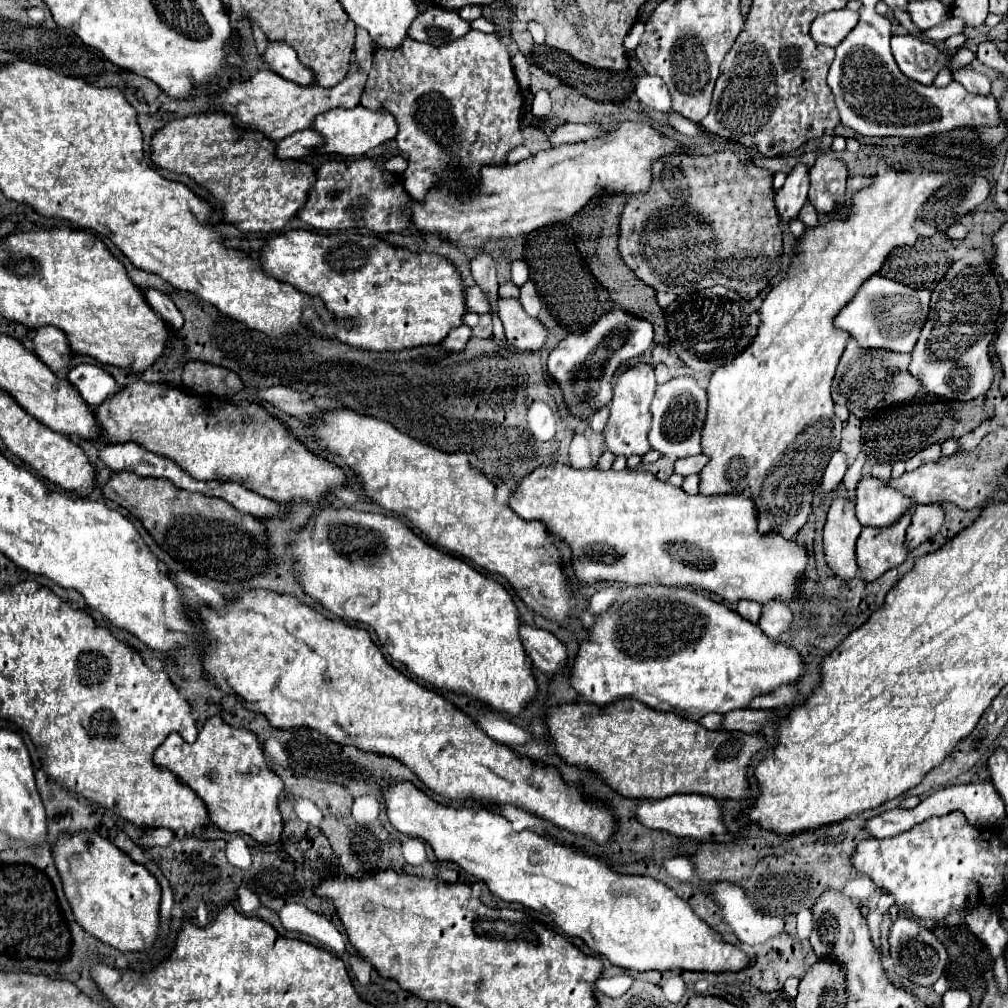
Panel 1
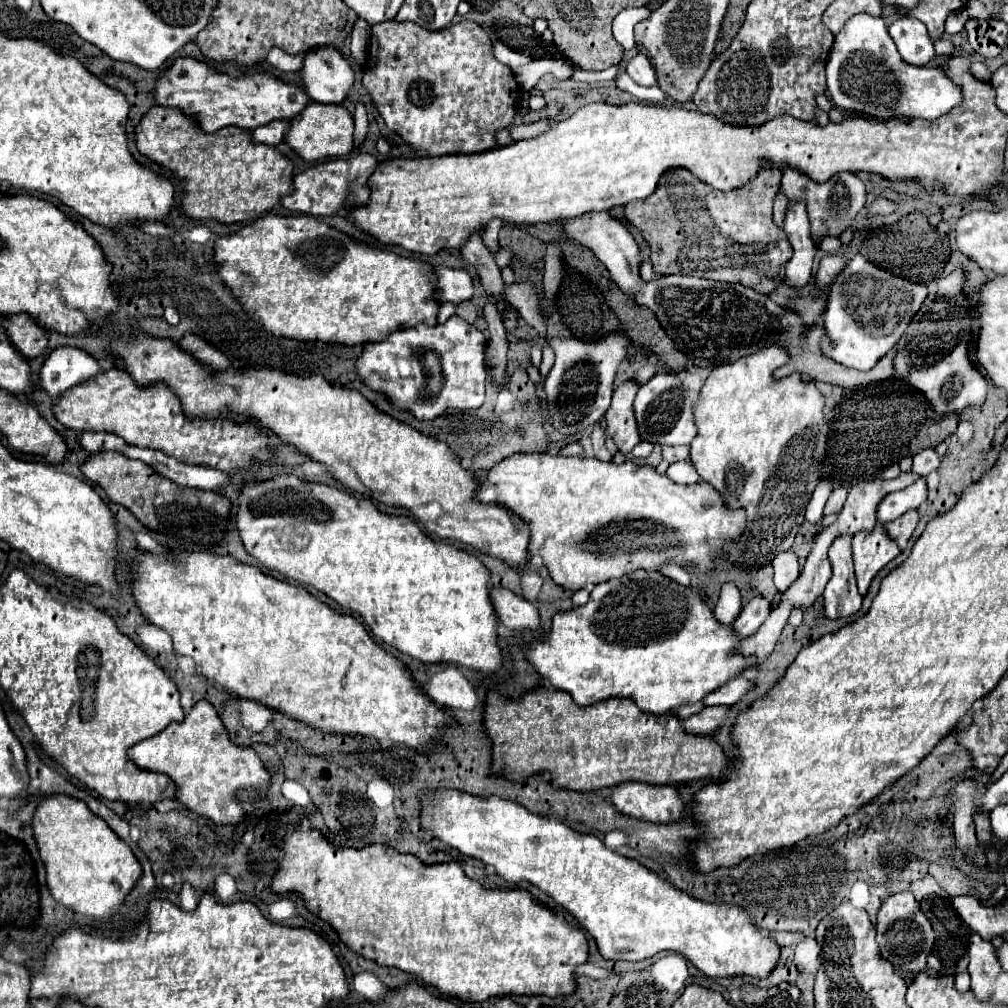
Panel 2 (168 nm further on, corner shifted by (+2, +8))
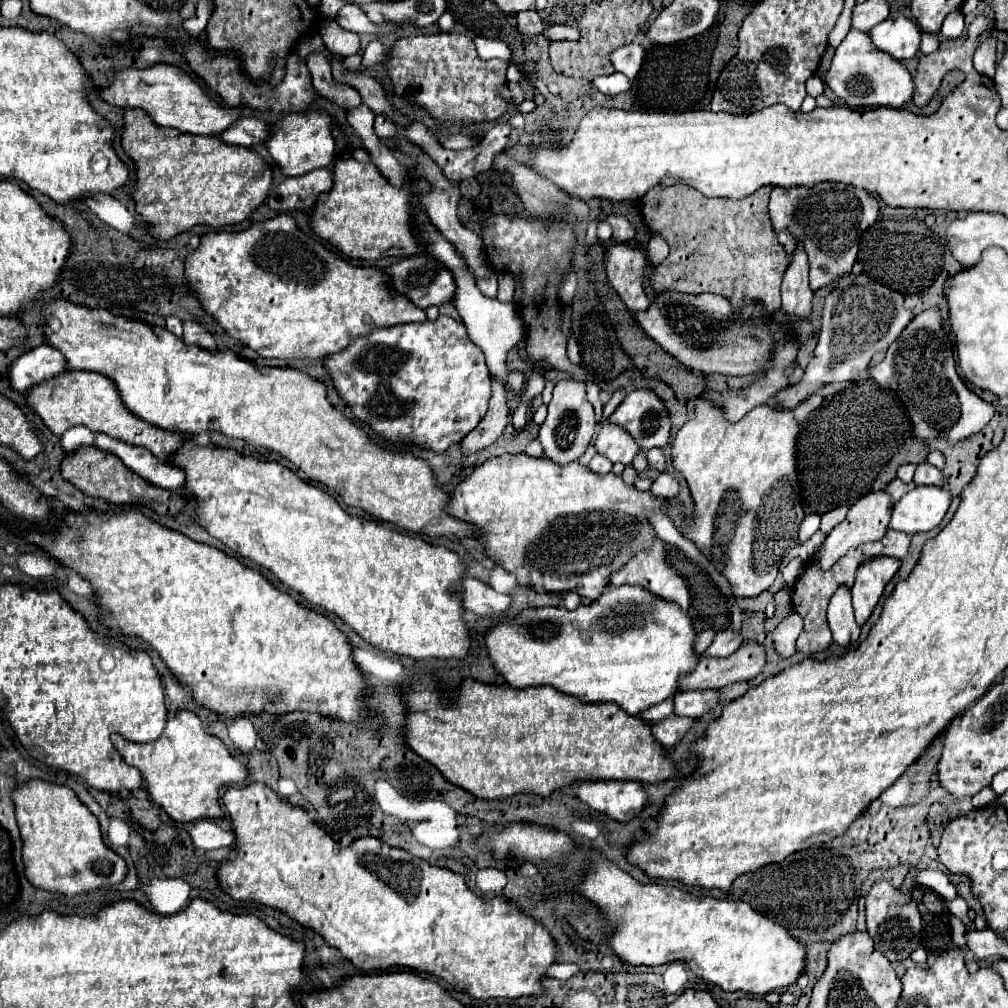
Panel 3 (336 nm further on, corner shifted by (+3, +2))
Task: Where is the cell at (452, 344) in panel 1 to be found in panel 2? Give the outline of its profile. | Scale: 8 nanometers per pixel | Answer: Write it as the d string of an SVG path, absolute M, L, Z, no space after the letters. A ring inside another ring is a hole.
M453 315L441 325L435 327L419 325L405 331L395 331L385 341L371 343L357 359L357 373L371 389L387 393L397 407L411 411L417 419L431 421L437 415L445 413L447 409L469 411L479 409L483 405L487 379L483 365L483 347L485 347L483 333L477 331L467 321L463 321L461 317ZM427 353L433 353L441 365L443 385L437 395L425 393L429 379L429 373L425 369Z

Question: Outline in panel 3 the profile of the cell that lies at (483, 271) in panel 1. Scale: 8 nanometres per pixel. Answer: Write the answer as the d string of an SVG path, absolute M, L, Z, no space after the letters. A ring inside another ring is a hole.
M492 379L492 399L486 417L474 427L460 443L460 449L464 455L472 455L476 451L482 451L490 447L506 429L508 423L508 405L506 405L506 389L502 383Z

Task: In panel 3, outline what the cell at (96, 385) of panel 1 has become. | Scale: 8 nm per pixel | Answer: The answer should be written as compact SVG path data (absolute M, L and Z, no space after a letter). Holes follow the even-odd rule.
M38 345L24 355L20 355L8 367L8 381L12 389L24 393L32 385L58 377L66 371L66 359L62 353L50 345Z

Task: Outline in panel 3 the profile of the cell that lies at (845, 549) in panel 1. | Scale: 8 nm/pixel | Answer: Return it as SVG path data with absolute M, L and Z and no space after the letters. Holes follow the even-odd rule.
M838 589L828 605L828 623L830 623L832 639L840 647L848 647L850 643L858 641L860 635L860 627L856 625L850 599L852 597L848 589Z

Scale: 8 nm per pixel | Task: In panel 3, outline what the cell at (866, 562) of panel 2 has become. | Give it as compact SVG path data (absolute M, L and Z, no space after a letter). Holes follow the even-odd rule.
M876 557L866 561L856 575L856 583L852 587L852 603L858 625L862 627L878 605L886 585L900 569L900 559L892 557Z

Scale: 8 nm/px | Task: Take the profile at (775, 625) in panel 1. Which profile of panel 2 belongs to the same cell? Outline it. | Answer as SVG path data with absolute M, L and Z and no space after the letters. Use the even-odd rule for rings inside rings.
M753 597L741 611L739 619L733 623L733 629L739 637L749 637L759 631L767 615L771 613L771 601L765 597Z

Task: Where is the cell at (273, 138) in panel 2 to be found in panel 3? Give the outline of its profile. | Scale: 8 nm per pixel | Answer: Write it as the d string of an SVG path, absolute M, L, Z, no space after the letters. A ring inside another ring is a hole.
M240 117L230 129L224 129L220 133L220 141L226 141L228 145L240 145L240 147L254 147L262 143L268 137L268 125L254 117Z

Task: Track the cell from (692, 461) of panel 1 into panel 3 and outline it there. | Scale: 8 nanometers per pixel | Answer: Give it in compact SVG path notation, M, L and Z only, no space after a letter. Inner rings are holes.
M648 449L648 451L646 451L646 459L648 459L648 467L650 467L650 469L664 471L664 467L666 467L666 459L664 459L662 449Z

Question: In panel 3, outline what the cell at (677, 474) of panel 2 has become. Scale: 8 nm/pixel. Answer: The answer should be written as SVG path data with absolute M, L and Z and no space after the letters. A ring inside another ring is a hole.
M660 473L658 479L650 487L650 495L660 497L660 499L670 499L676 493L678 493L678 481L668 473Z

